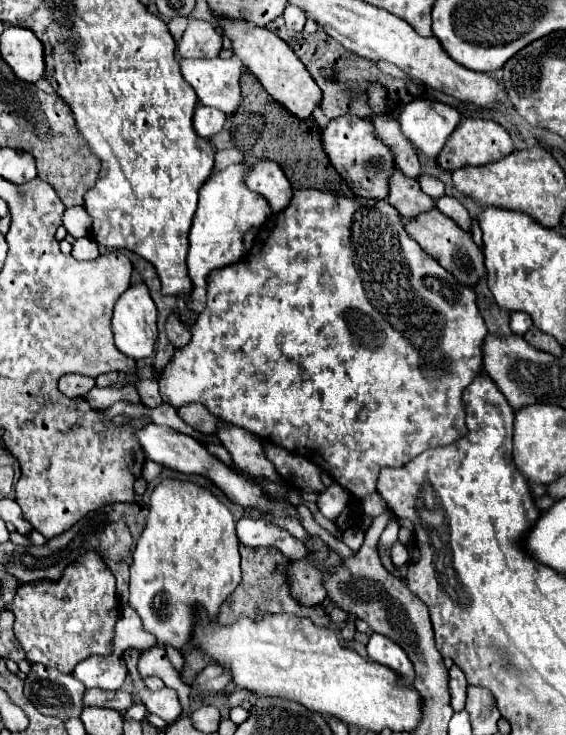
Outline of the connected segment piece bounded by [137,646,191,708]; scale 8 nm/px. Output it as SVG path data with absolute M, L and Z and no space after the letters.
M153 646L153 648L145 650L145 652L141 652L137 670L139 670L139 674L143 678L145 676L159 676L165 682L167 688L173 688L179 694L181 706L191 708L191 688L181 682L179 672L171 666L163 646Z

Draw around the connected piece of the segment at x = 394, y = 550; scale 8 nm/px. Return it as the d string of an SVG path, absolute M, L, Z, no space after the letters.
M397 540L393 546L391 546L391 550L389 550L389 556L391 556L391 562L393 562L393 566L403 566L405 564L405 546Z

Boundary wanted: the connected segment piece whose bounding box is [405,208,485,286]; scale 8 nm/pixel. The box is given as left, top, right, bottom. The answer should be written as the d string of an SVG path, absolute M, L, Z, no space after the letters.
M437 208L423 212L411 220L405 222L405 230L409 232L409 236L421 244L421 248L433 256L445 270L449 270L457 280L461 280L463 284L477 284L479 276L485 274L485 266L483 266L483 252L481 248L471 240L471 234L463 232L451 218L447 218L445 214L441 214Z

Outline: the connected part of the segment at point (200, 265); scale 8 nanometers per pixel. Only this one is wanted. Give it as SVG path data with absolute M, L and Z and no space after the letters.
M233 164L223 172L213 174L199 190L199 206L193 218L193 226L189 232L189 254L187 254L187 268L189 278L193 282L191 298L187 300L187 308L201 312L205 308L205 292L207 292L207 274L215 268L229 266L245 254L243 236L253 226L261 226L267 222L269 204L263 196L255 192L247 192L243 184L243 176L247 172L245 164Z

